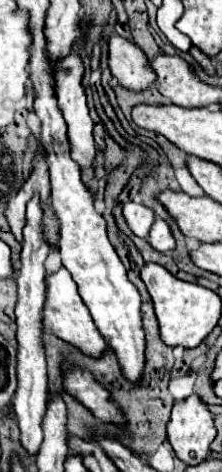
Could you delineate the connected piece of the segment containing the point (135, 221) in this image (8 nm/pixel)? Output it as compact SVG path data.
M128 202L124 204L124 218L130 226L130 230L140 236L140 238L146 238L148 232L150 232L150 224L154 224L156 216L154 216L154 210L152 208L146 208L144 204L136 204L136 202Z

